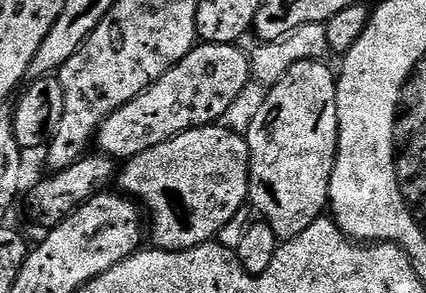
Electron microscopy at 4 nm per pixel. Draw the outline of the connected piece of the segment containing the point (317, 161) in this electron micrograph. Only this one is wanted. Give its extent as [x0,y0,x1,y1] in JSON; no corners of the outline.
[246,60,340,239]

